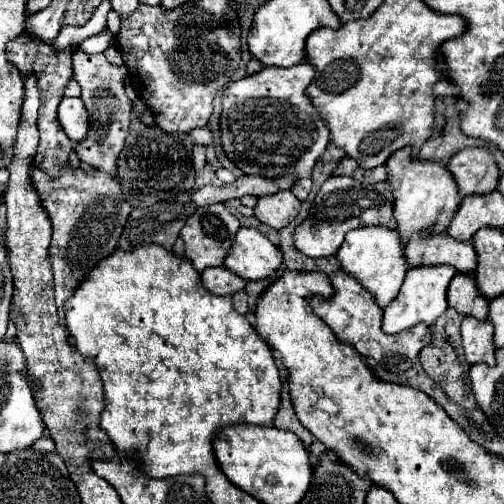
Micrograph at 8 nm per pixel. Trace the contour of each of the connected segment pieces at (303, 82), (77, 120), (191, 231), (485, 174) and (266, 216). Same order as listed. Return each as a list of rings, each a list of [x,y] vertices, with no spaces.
[[[299,63],[289,69],[263,67],[261,71],[233,81],[223,97],[221,111],[221,145],[225,155],[245,175],[259,175],[265,179],[291,177],[295,183],[291,191],[303,201],[311,191],[313,165],[323,155],[329,143],[329,131],[319,119],[315,107],[305,97],[315,69],[309,63]]]
[[[63,97],[59,103],[59,123],[63,127],[63,131],[67,133],[67,137],[71,141],[79,141],[87,135],[87,127],[89,127],[89,117],[87,117],[87,109],[83,105],[81,99],[69,99]]]
[[[215,203],[215,205],[207,205],[207,207],[199,207],[183,225],[179,237],[185,243],[185,257],[193,263],[193,267],[201,273],[207,267],[217,267],[223,263],[233,237],[239,229],[239,221],[235,215],[231,215],[223,203]]]
[[[463,149],[451,157],[447,163],[453,175],[459,195],[487,195],[487,191],[497,189],[499,169],[493,155],[487,149]]]
[[[285,189],[273,195],[259,195],[253,211],[261,223],[273,229],[281,229],[297,217],[299,207],[301,207],[301,201],[289,189]]]

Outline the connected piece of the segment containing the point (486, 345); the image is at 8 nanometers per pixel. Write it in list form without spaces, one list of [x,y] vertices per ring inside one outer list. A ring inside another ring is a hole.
[[[465,317],[461,323],[461,337],[463,337],[463,353],[469,365],[485,363],[495,365],[495,347],[491,347],[491,323]]]

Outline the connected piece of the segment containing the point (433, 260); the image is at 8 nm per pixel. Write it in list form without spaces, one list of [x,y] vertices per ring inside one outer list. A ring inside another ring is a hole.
[[[439,233],[435,239],[411,239],[405,247],[405,257],[409,267],[451,265],[463,275],[475,271],[475,251],[471,251],[471,243],[459,243],[447,233]]]

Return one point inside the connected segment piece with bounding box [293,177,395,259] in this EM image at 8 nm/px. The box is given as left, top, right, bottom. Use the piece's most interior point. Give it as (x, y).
(342, 204)

